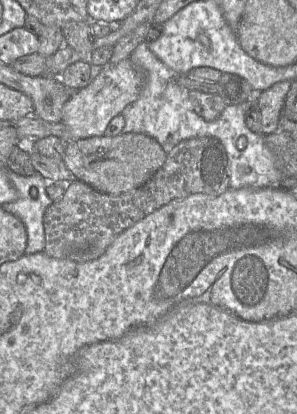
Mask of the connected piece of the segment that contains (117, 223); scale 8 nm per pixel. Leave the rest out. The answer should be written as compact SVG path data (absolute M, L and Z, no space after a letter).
M215 137L190 138L168 154L163 166L141 187L110 195L74 180L62 198L53 202L43 216L45 247L49 257L86 262L97 259L114 239L172 200L194 194L222 194L230 188L228 157L224 145Z

